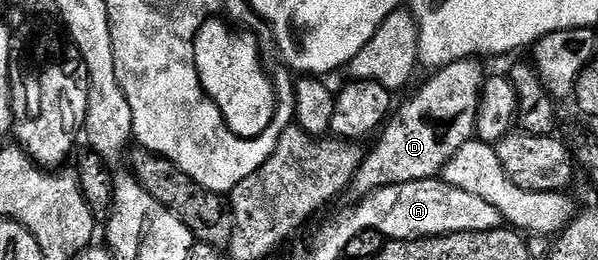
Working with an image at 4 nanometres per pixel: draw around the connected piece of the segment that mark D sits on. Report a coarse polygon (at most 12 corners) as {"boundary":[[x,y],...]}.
{"boundary":[[477,60],[438,74],[381,130],[353,192],[429,181],[475,136]]}

